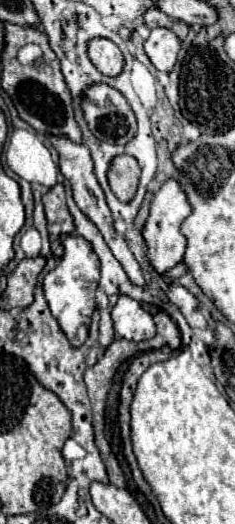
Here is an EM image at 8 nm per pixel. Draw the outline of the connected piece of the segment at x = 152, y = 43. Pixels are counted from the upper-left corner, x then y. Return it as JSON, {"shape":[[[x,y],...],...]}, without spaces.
{"shape":[[[153,29],[149,39],[145,41],[145,53],[157,71],[169,73],[175,65],[179,45],[181,41],[171,29]]]}

